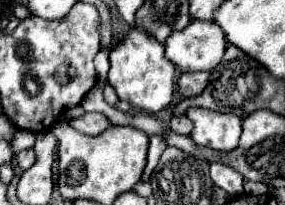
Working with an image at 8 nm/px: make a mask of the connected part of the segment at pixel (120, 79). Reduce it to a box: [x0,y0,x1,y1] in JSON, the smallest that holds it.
[109,29,175,113]

